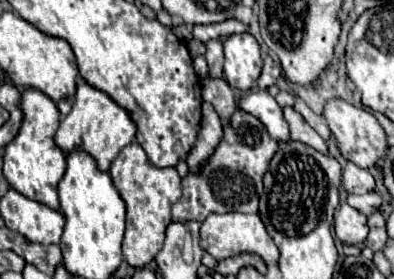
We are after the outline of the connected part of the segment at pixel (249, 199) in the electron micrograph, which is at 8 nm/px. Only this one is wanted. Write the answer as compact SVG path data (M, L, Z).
M238 109L232 115L232 123L224 127L224 137L204 169L198 175L188 173L188 177L182 179L182 197L172 207L172 219L204 221L212 213L256 213L258 201L264 193L262 177L276 151L278 143L268 137L264 125L250 113Z

